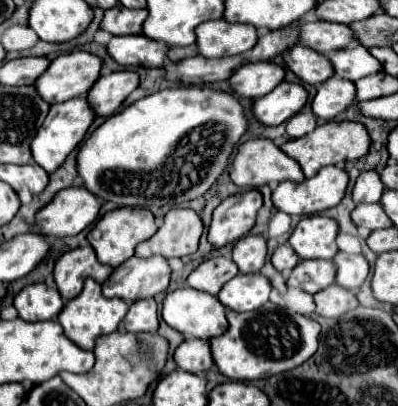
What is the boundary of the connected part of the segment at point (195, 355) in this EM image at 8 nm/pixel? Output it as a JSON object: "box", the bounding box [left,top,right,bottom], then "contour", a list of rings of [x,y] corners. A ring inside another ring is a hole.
{"box":[173,336,213,374],"contour":[[[185,336],[187,340],[183,340],[173,358],[177,362],[177,368],[191,372],[191,374],[203,374],[213,366],[213,358],[211,358],[211,348],[207,340],[199,340],[203,338],[193,338],[193,336]]]}

